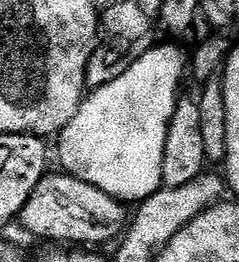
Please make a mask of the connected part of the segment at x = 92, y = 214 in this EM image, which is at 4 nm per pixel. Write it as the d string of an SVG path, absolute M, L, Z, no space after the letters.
M45 174L40 179L30 198L20 208L18 224L30 235L40 240L53 240L56 246L96 246L92 244L115 241L125 231L125 205L121 201L85 180L67 174L52 175Z

